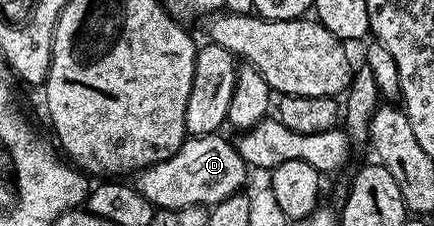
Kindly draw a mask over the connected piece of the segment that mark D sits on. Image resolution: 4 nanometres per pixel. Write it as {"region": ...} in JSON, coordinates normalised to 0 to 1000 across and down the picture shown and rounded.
{"region":[[[507,588],[429,606],[394,695],[313,774],[316,845],[350,912],[376,929],[419,929],[442,912],[488,920],[537,858],[558,854],[567,836],[565,712],[551,690],[544,642],[509,606]]]}

